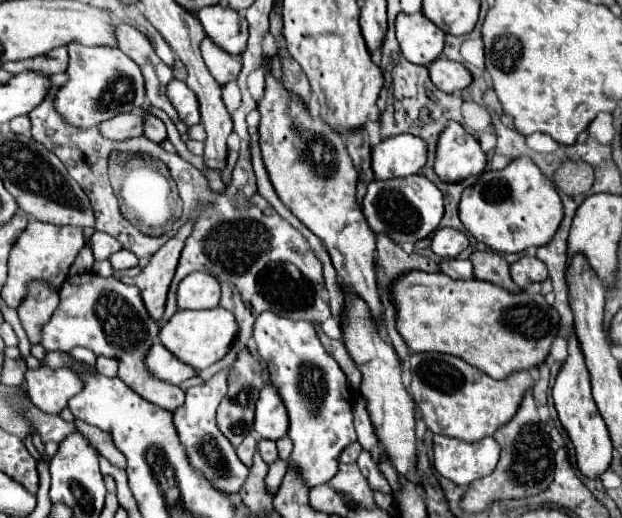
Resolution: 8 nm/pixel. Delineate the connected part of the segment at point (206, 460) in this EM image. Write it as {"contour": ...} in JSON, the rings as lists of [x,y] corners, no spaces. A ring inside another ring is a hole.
{"contour":[[[219,371],[207,383],[187,389],[187,399],[175,411],[173,417],[175,417],[175,427],[179,431],[179,439],[187,447],[191,465],[197,467],[199,471],[203,471],[205,477],[215,487],[219,487],[219,491],[225,491],[229,495],[237,495],[249,469],[239,461],[235,447],[229,443],[229,439],[215,425],[215,411],[217,411],[225,393],[227,393],[227,373]]]}

